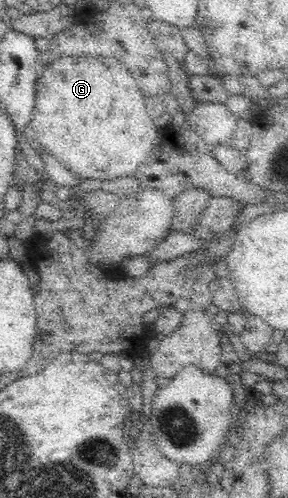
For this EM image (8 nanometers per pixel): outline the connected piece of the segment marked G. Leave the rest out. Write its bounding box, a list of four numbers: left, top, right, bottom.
[30,57,165,182]

